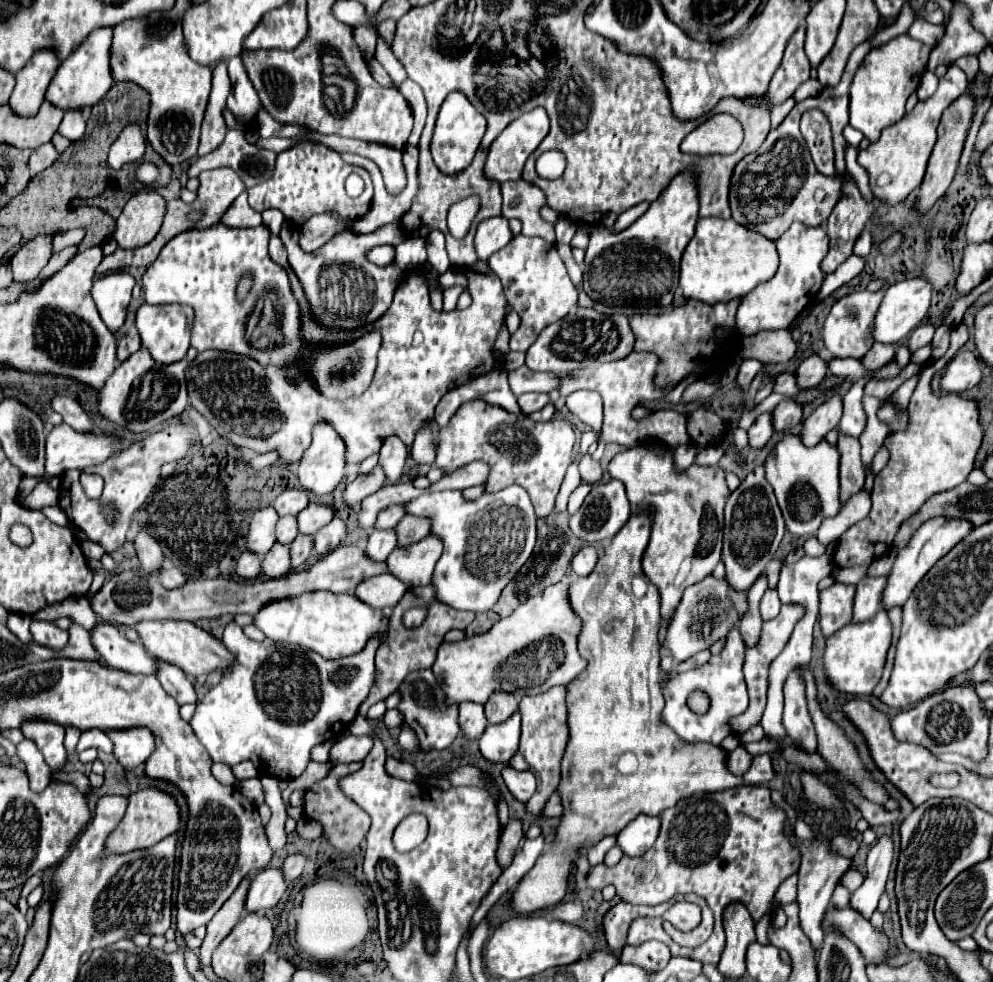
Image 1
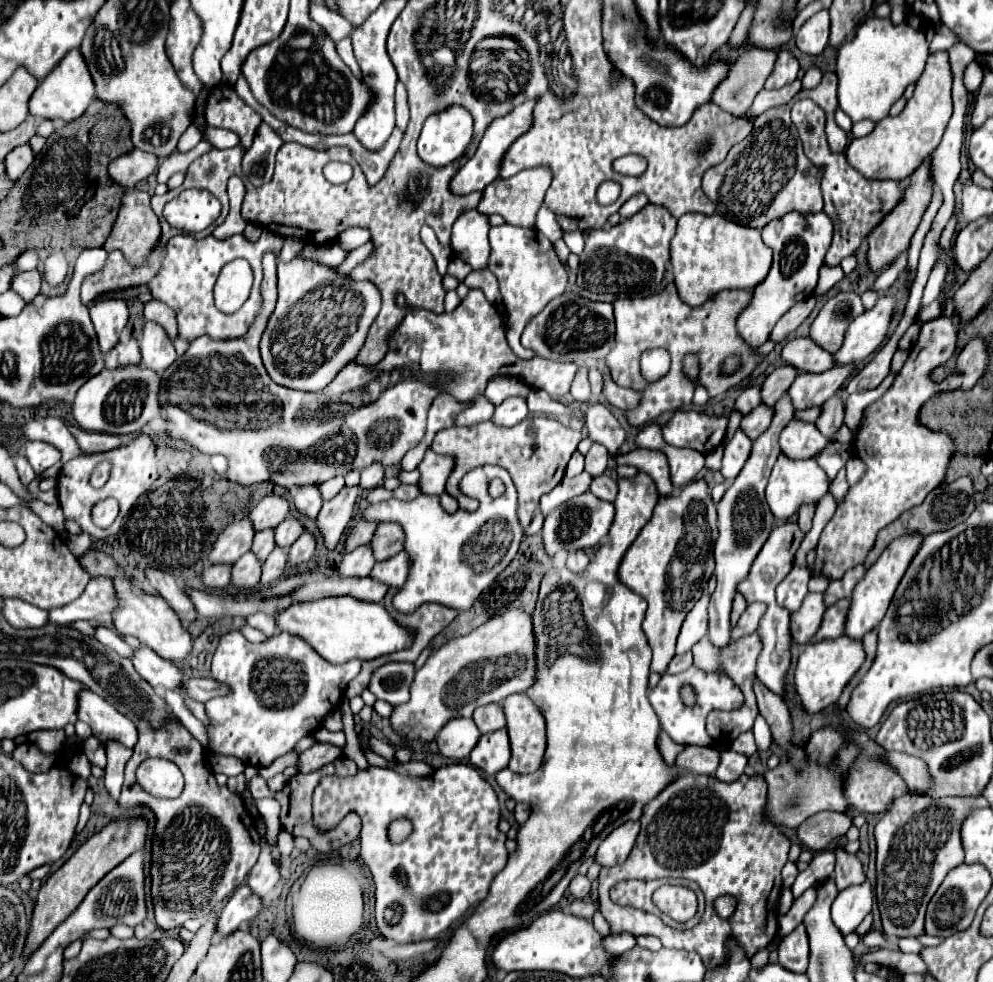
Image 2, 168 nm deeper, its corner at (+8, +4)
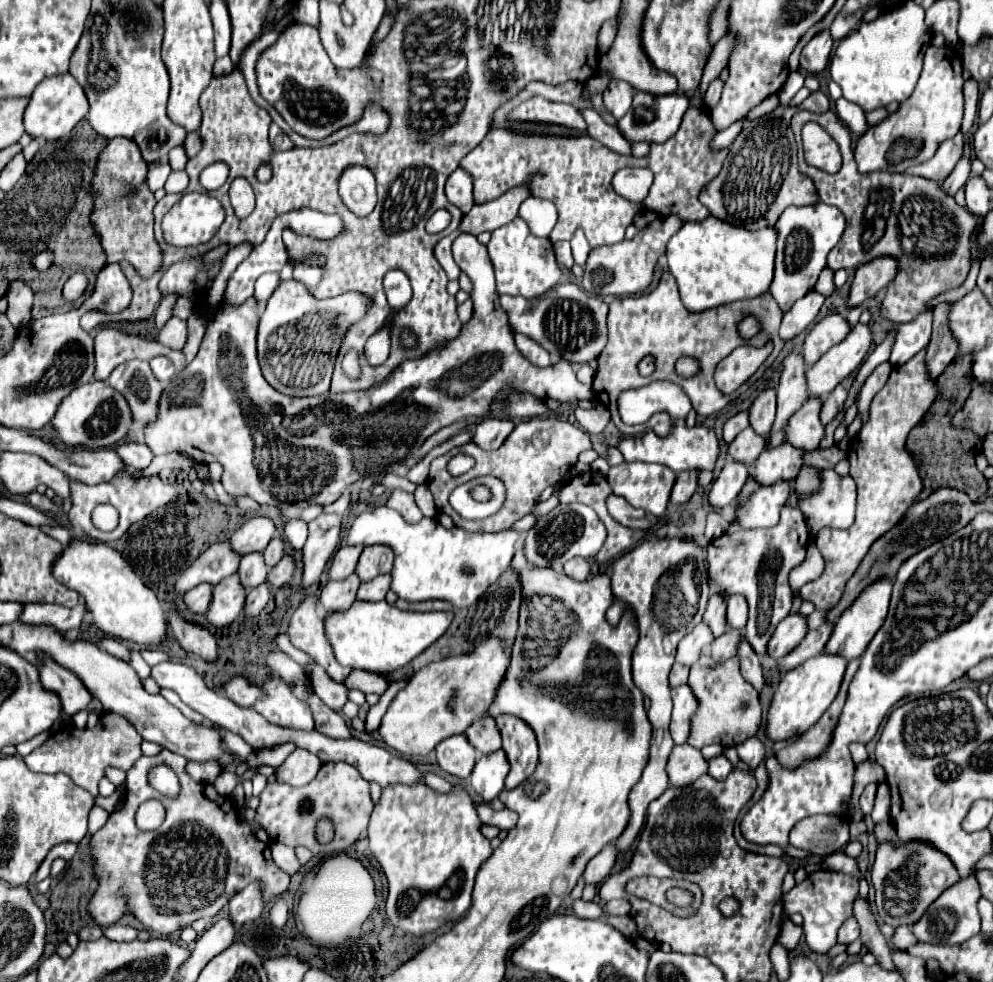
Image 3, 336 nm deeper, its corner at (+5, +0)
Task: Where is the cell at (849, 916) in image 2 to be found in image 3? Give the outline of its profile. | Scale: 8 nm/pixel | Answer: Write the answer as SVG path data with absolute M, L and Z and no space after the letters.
M850 916L850 918L842 924L842 928L838 930L838 942L850 944L850 942L854 942L858 936L860 936L860 926L856 924L856 918Z

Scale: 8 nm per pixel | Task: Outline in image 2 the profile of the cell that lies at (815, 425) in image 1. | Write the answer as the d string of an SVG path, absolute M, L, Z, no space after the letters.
M791 420L779 438L781 454L789 456L791 460L805 460L817 456L829 440L821 436L821 432L815 428L815 424L805 424L799 420Z

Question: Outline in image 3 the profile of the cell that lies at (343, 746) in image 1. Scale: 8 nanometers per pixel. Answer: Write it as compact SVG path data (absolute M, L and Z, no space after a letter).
M296 748L278 768L276 776L278 776L278 782L286 782L292 786L304 786L318 774L320 768L322 768L322 760L316 754L304 748Z

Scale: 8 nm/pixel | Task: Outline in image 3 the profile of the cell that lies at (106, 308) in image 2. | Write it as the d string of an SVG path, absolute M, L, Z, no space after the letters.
M112 326L98 328L94 336L94 354L96 354L96 380L108 380L112 368L116 368L122 362L128 362L132 358L150 360L152 356L158 354L166 354L176 366L176 372L186 367L182 351L164 348L158 342L142 340Z

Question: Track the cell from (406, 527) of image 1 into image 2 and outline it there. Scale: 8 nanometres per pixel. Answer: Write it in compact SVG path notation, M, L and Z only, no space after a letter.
M385 522L385 524L377 526L369 544L371 544L375 560L381 562L381 560L389 560L391 556L395 556L403 550L405 536L403 536L403 530L399 524Z

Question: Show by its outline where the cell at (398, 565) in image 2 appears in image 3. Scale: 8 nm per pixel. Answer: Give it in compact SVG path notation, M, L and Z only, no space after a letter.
M380 574L380 576L376 576L374 580L364 582L364 584L360 586L358 598L360 598L360 600L370 600L370 602L384 600L386 592L390 590L390 582L392 582L392 574Z

